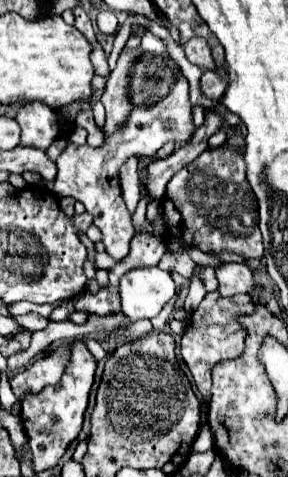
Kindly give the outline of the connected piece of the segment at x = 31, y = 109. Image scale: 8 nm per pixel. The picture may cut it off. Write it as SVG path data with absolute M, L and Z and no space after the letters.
M32 101L20 105L16 113L16 121L22 129L20 145L30 145L38 149L48 149L60 135L68 131L68 123L56 115L50 105L42 101Z

